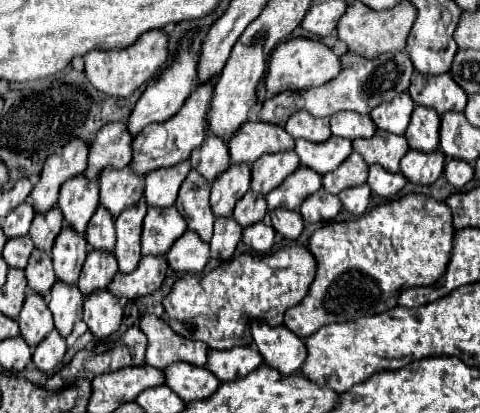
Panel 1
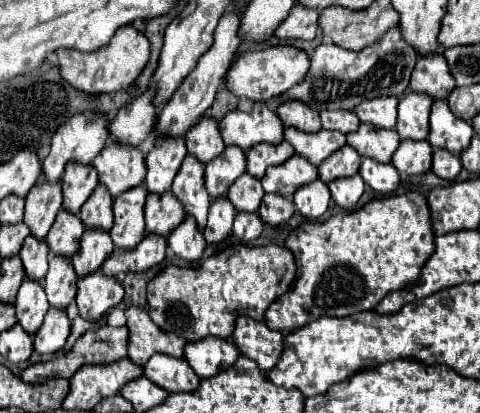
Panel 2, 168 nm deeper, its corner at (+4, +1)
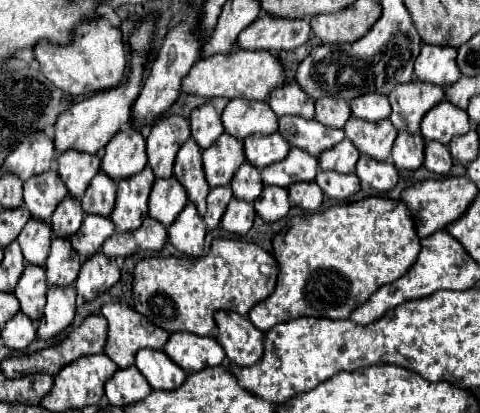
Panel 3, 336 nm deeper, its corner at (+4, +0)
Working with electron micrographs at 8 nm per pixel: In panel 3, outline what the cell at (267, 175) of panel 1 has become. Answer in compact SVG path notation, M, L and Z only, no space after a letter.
M273 132L271 136L249 136L247 140L243 140L243 148L247 162L263 170L273 162L283 160L291 146L287 144L287 140L283 140L283 136L279 136L279 132Z

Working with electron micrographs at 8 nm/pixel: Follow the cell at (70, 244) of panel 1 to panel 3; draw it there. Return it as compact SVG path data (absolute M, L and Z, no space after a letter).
M71 196L67 200L61 200L59 208L55 208L51 216L53 234L61 238L71 238L79 230L83 218L85 218L85 212L79 200L71 200Z

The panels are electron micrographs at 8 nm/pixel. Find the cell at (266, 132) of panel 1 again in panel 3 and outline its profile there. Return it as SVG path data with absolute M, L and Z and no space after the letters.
M235 98L223 110L223 126L237 140L245 140L251 134L277 132L277 116L267 102Z

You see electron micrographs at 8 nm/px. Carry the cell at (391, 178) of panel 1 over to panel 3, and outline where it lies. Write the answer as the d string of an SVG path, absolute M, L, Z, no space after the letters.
M361 156L357 164L357 176L361 182L367 182L371 188L379 192L387 192L397 184L397 168L393 162L371 160L371 156Z

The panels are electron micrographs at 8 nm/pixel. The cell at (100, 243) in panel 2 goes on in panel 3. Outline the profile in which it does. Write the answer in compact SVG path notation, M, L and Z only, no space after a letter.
M85 216L83 228L79 228L79 232L75 232L75 236L71 236L71 244L81 256L87 258L87 256L93 256L95 252L99 252L103 242L113 232L115 232L115 228L113 228L109 216Z

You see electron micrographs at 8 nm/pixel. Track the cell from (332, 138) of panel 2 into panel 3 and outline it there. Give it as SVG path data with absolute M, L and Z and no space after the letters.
M281 116L279 118L279 134L291 144L297 146L311 156L319 156L323 150L333 148L345 138L343 130L331 130L317 120L305 120L299 116Z

